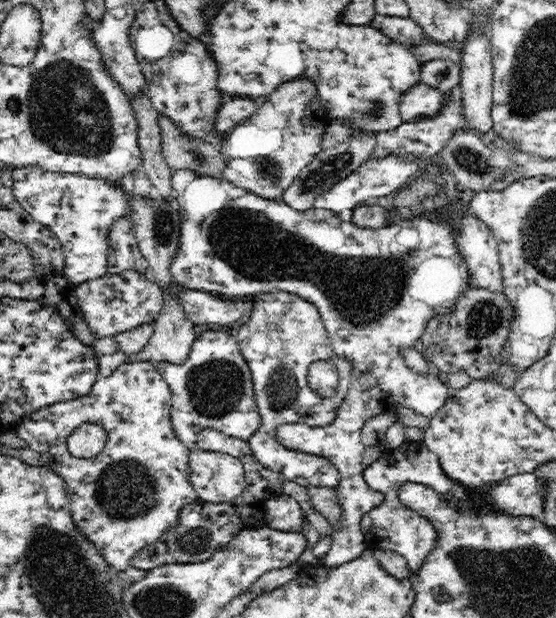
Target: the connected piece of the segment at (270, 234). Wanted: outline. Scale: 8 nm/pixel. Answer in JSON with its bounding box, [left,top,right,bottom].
[167,169,468,566]

